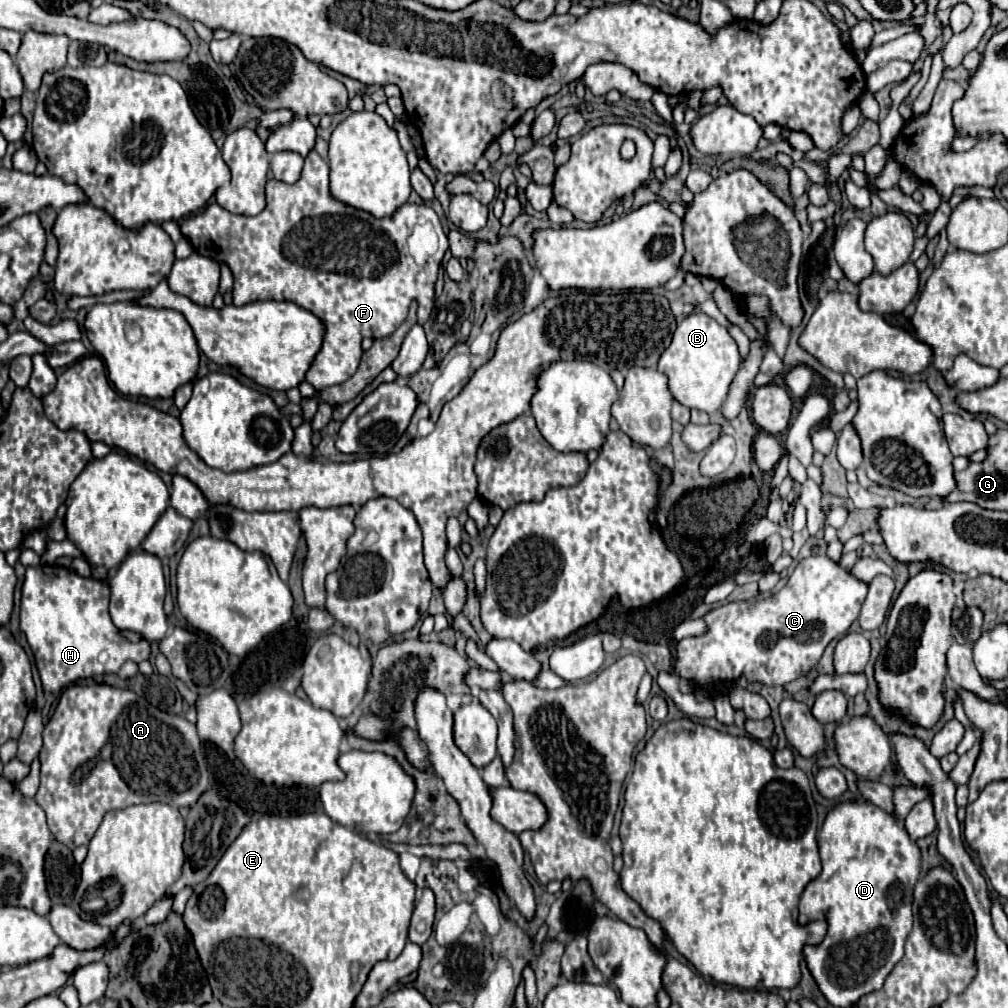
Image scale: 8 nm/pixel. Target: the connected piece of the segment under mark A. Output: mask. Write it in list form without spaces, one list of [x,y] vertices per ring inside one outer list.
[[[71,684],[65,688],[65,692],[59,698],[59,704],[51,716],[51,720],[45,726],[43,732],[43,750],[39,754],[39,762],[41,762],[41,786],[39,792],[35,796],[35,802],[45,810],[47,814],[47,826],[51,830],[51,834],[55,836],[55,840],[61,840],[67,848],[75,848],[81,844],[89,844],[89,840],[93,838],[93,834],[97,832],[105,812],[115,810],[115,808],[127,808],[133,804],[149,804],[149,802],[165,802],[173,808],[179,806],[191,806],[197,802],[197,796],[201,796],[201,792],[207,790],[207,780],[209,780],[209,772],[207,772],[207,764],[203,758],[203,748],[201,748],[201,740],[197,736],[197,728],[195,724],[191,724],[185,716],[177,716],[177,714],[169,714],[163,712],[155,706],[151,706],[145,698],[137,696],[131,690],[125,688],[115,688],[109,684]]]

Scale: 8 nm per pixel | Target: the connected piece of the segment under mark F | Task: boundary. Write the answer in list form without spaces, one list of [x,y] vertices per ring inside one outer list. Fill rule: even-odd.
[[[315,150],[305,158],[303,174],[297,184],[285,184],[279,180],[267,182],[267,208],[259,216],[245,218],[227,212],[219,204],[209,204],[201,214],[189,216],[181,224],[181,232],[185,238],[189,238],[195,252],[229,264],[235,278],[235,306],[245,306],[257,300],[291,300],[323,322],[325,336],[321,350],[305,374],[305,380],[315,390],[349,380],[357,372],[361,360],[361,338],[385,338],[393,334],[395,328],[405,320],[407,306],[413,300],[419,302],[419,324],[425,324],[429,320],[435,304],[437,272],[449,248],[441,220],[427,204],[403,204],[393,216],[377,220],[369,212],[357,210],[333,198],[329,192],[329,166]],[[417,224],[431,224],[439,238],[437,252],[429,256],[425,264],[417,264],[407,250],[407,238]]]

